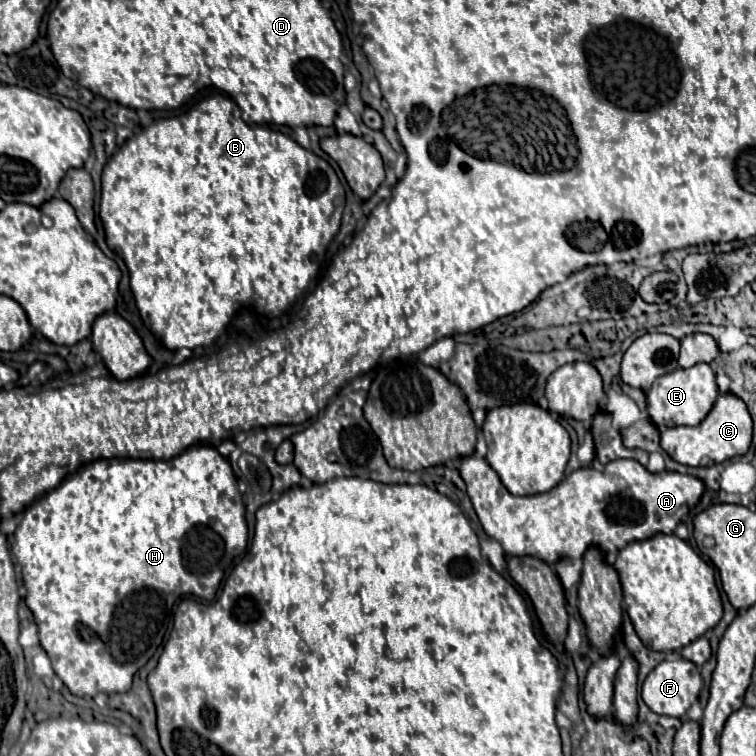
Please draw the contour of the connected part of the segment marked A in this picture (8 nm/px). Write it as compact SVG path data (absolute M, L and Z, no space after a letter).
M464 456L460 458L460 476L466 482L468 496L474 504L474 510L484 526L484 532L498 540L508 556L536 556L548 564L554 564L556 560L568 556L568 558L582 558L588 546L598 546L604 554L624 548L630 542L652 538L660 532L674 534L676 526L682 522L682 518L702 500L706 486L700 478L690 474L678 474L678 472L648 472L640 462L636 460L614 460L608 462L606 468L594 470L594 468L580 468L566 476L556 488L534 494L534 496L514 496L510 494L504 484L500 482L498 474L492 470L492 466L484 458L476 456Z

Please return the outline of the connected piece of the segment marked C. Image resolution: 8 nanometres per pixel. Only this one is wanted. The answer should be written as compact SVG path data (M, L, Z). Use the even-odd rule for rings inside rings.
M720 394L710 414L698 426L676 426L662 432L660 446L666 454L684 466L714 466L734 456L744 456L752 442L752 418L746 404L734 394Z

